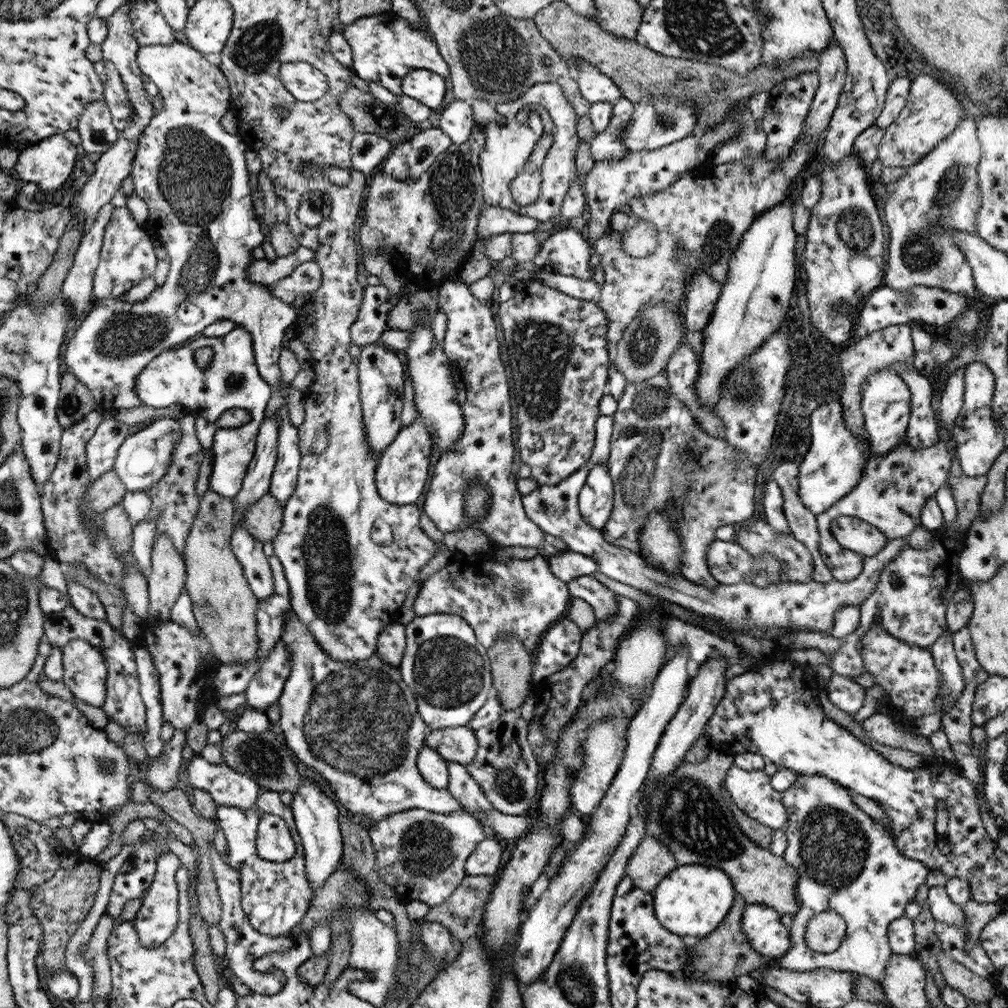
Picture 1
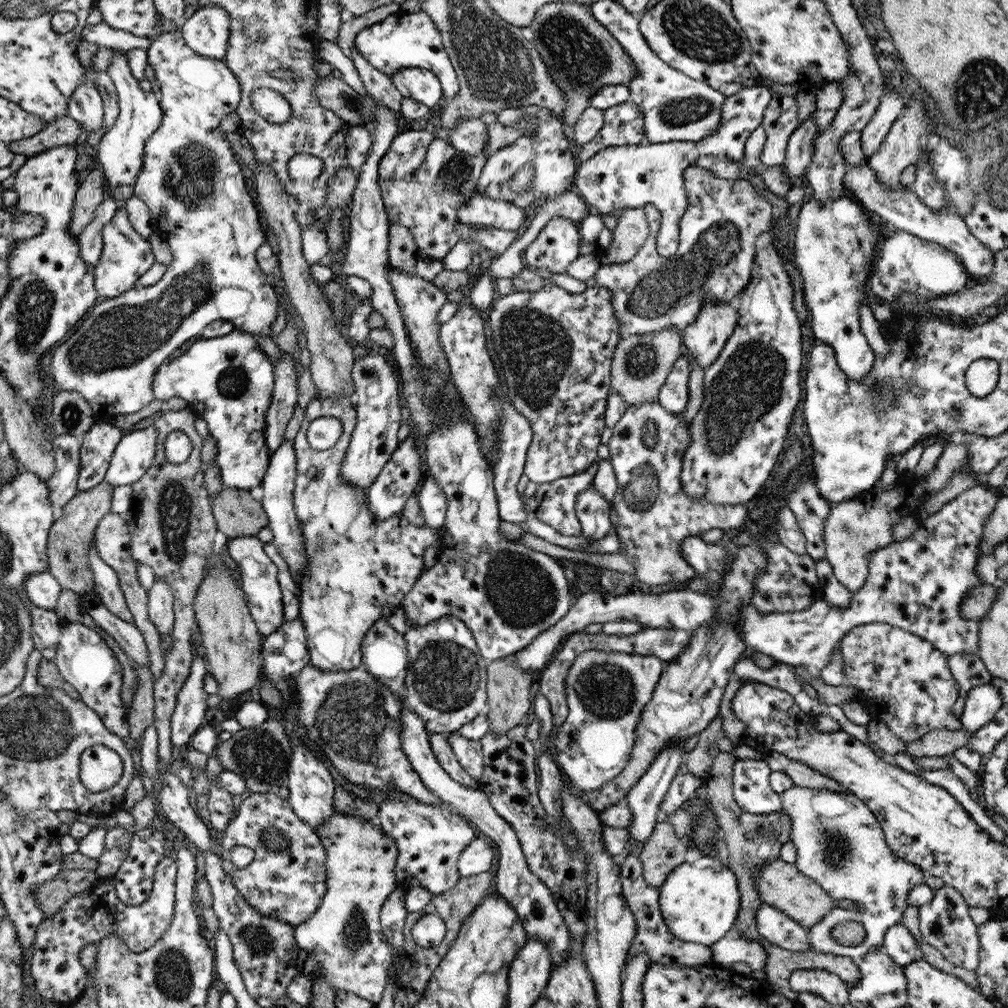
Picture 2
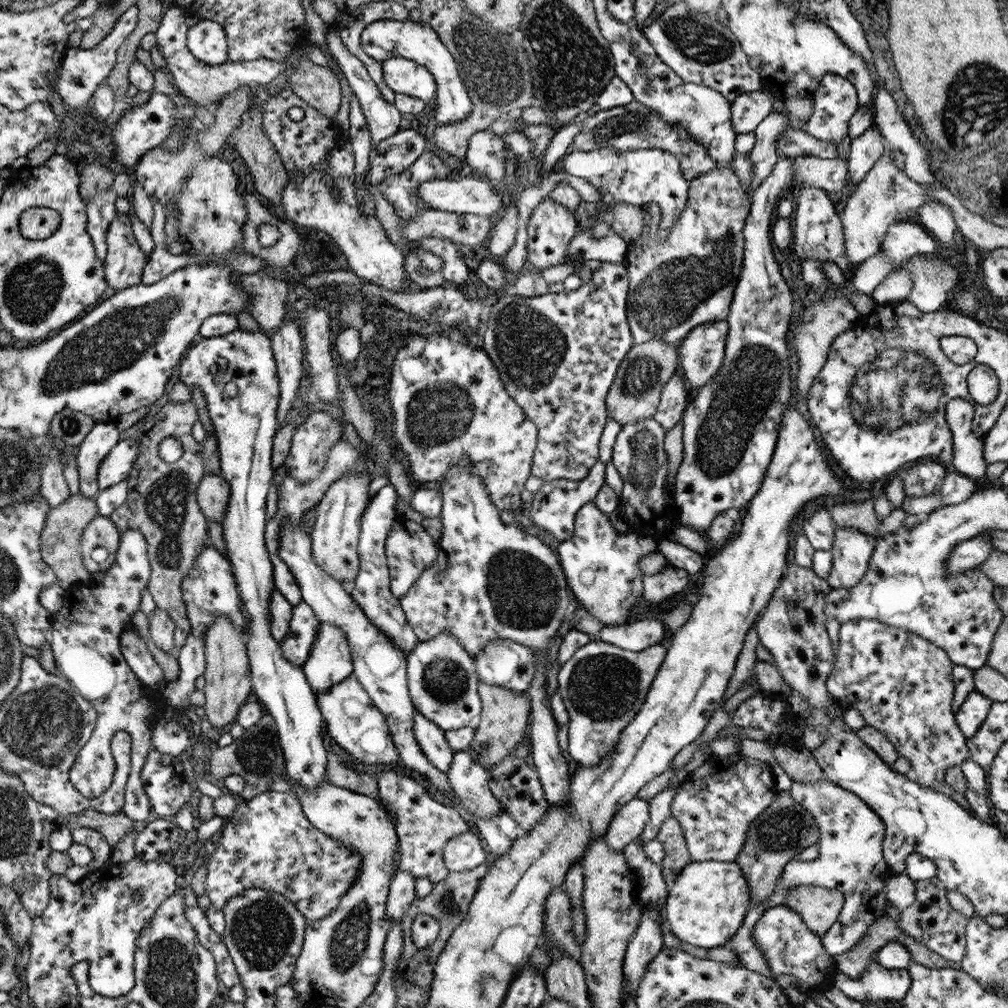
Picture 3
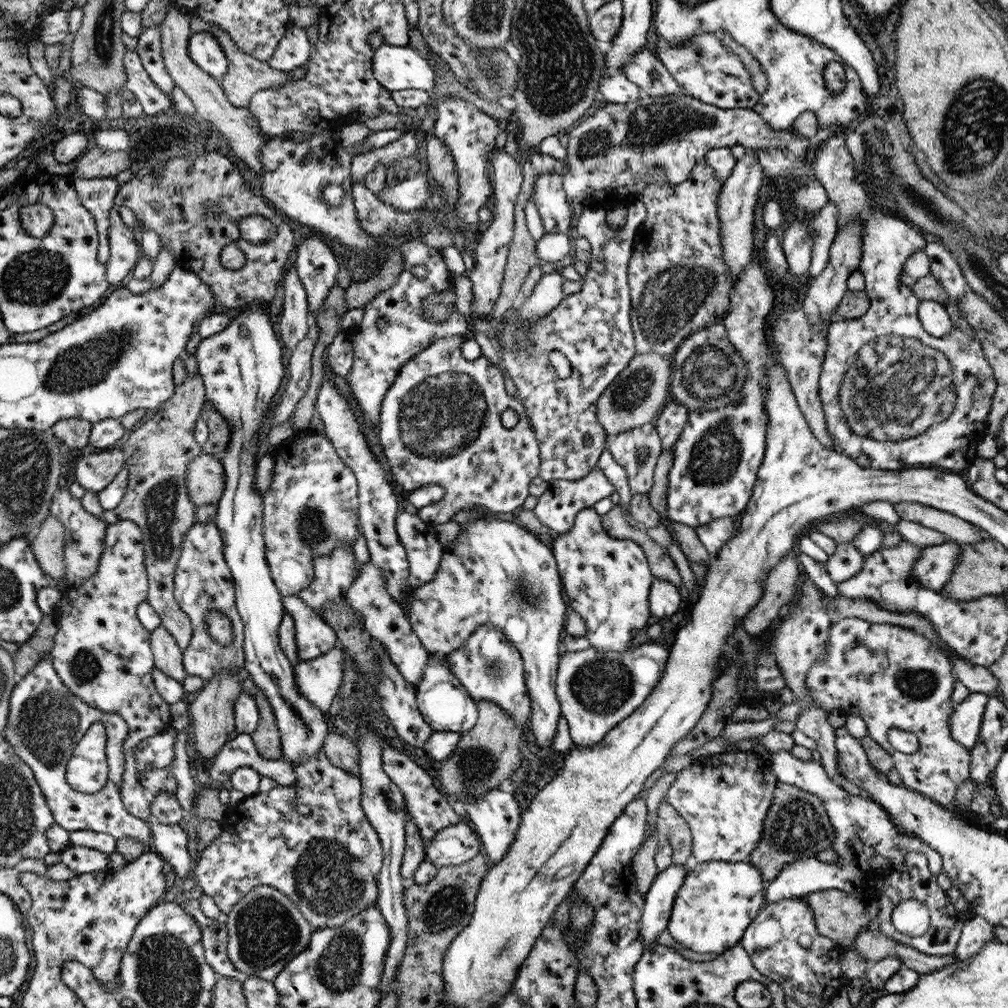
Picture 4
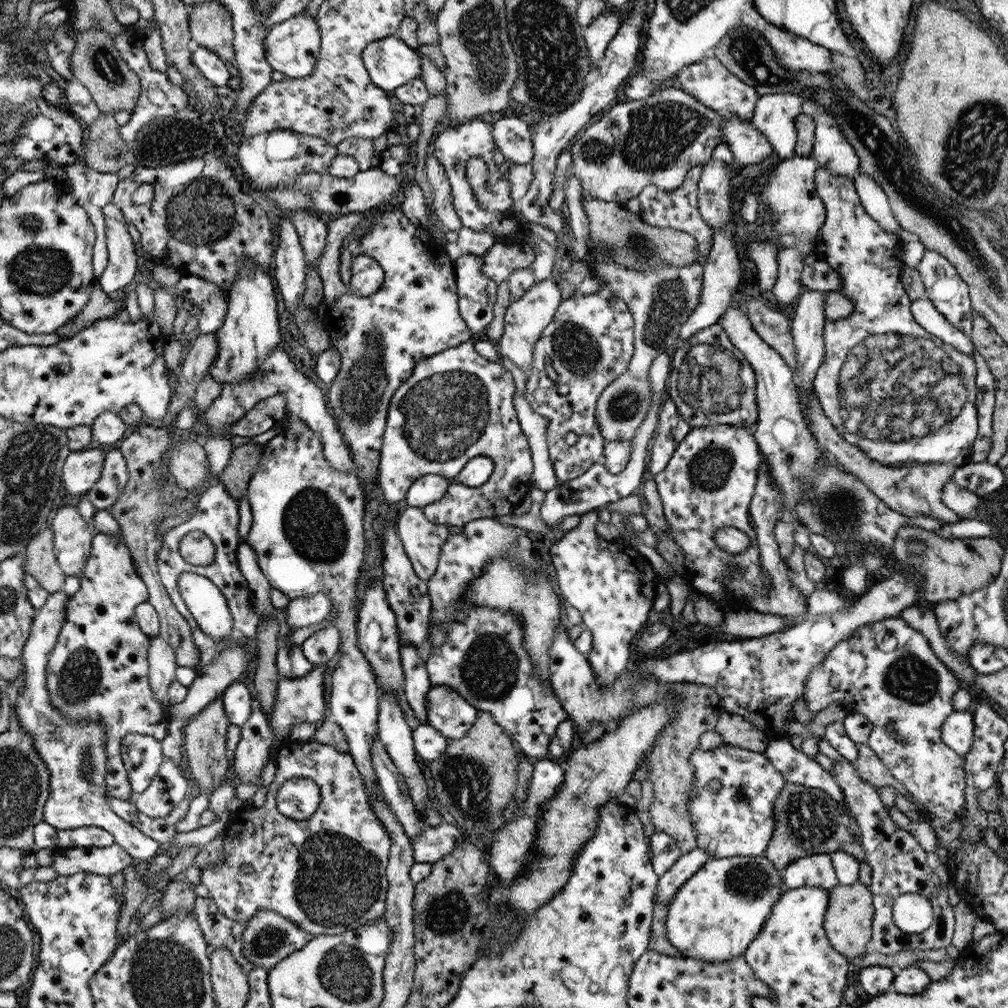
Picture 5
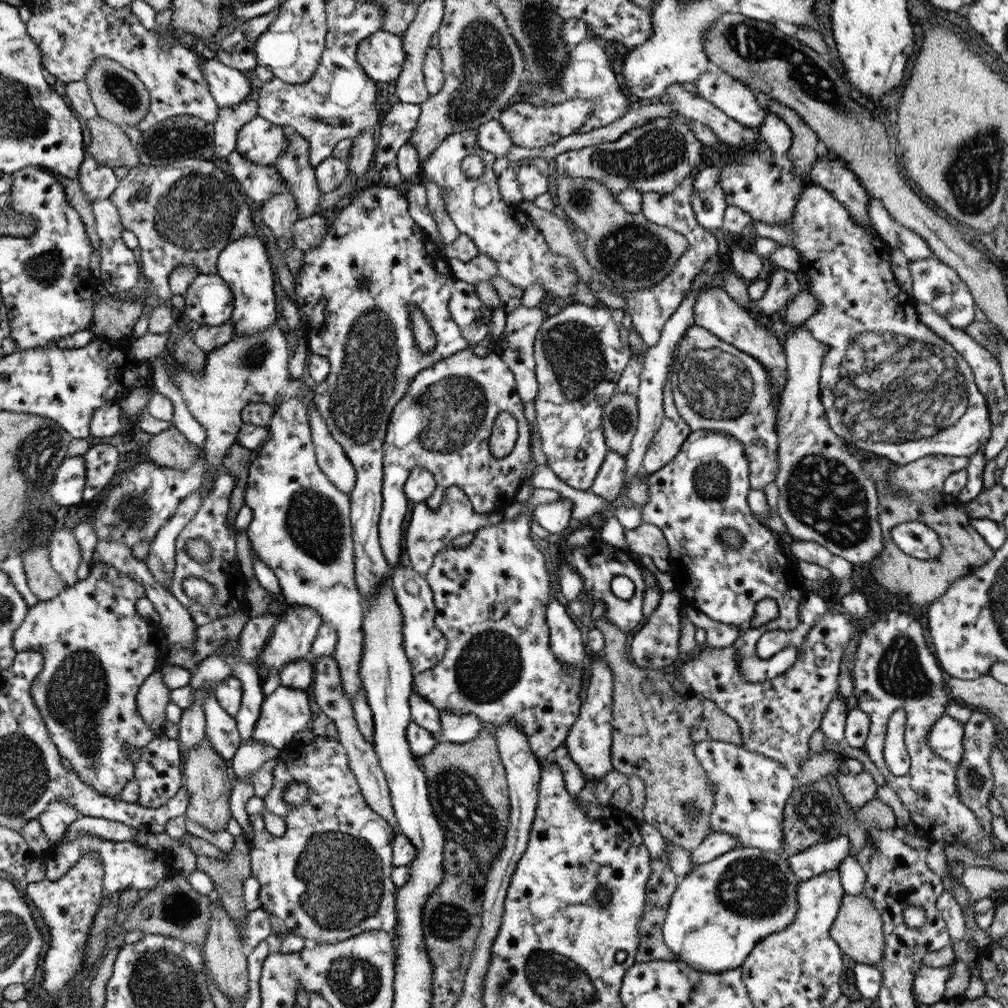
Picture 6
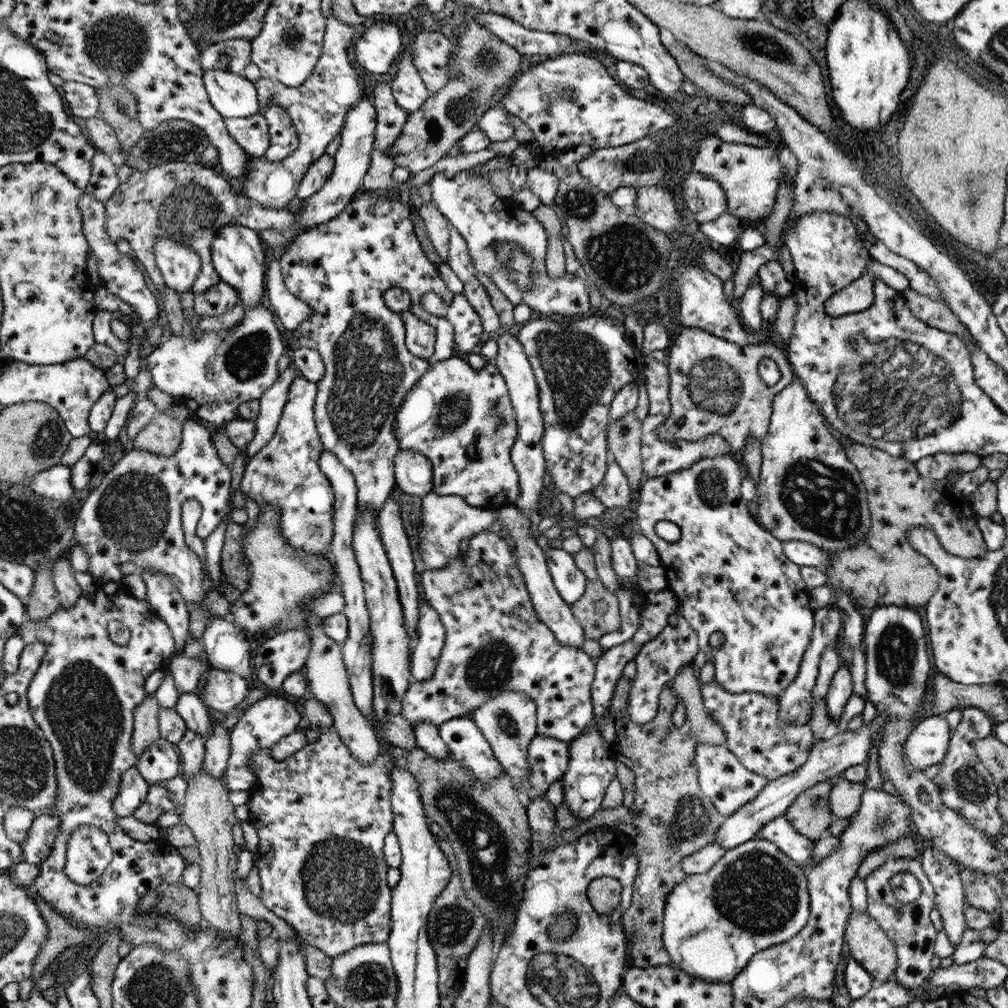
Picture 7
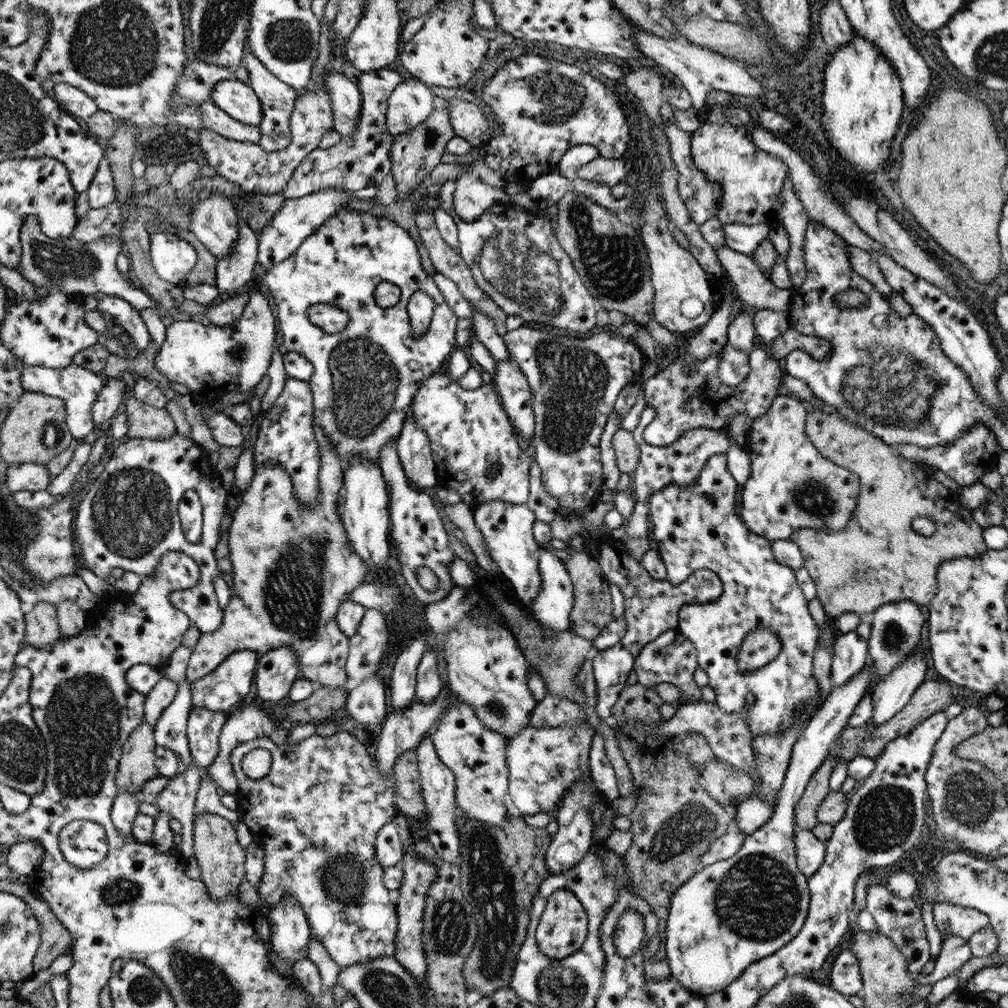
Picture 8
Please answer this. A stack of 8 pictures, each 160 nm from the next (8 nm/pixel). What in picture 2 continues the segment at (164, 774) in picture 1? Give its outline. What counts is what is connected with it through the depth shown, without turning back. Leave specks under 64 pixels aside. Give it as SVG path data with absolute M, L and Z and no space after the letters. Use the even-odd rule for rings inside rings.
M193 650L193 663L188 675L187 681L182 686L181 691L177 694L177 700L172 716L171 723L171 742L172 747L181 747L189 743L194 734L202 728L202 725L206 725L205 721L206 711L208 709L206 704L206 698L208 698L207 692L203 687L204 677L208 674L207 668L203 657L199 652Z

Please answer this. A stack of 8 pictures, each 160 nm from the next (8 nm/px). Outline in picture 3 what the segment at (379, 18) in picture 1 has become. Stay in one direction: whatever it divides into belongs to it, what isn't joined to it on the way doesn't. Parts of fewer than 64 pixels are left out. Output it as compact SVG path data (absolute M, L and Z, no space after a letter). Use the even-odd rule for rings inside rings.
M384 19L373 22L362 32L362 44L368 55L374 56L380 63L393 56L401 56L420 63L433 75L437 84L435 94L435 120L440 124L452 124L469 115L472 101L460 78L456 61L438 38L438 33L426 21L406 19L395 21Z

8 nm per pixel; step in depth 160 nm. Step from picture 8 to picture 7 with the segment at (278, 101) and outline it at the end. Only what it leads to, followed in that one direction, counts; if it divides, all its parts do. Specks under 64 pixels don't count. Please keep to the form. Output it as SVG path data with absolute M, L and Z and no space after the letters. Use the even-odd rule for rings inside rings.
M273 100L261 111L267 120L270 146L265 150L267 160L282 162L289 154L295 152L299 145L297 130L290 115Z

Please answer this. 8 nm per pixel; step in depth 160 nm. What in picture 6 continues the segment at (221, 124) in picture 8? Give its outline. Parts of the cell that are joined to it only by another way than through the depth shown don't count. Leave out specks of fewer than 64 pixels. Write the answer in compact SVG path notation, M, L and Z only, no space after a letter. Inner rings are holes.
M256 116L239 130L237 151L256 164L275 166L287 151L287 142L281 125Z

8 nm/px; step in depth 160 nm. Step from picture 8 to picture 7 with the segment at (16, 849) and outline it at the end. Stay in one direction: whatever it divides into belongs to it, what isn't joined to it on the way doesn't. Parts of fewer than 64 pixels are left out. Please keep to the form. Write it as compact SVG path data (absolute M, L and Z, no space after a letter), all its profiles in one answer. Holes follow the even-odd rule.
M48 813L37 815L26 835L26 839L19 844L22 848L21 860L37 865L47 860L55 847L60 823L60 815Z

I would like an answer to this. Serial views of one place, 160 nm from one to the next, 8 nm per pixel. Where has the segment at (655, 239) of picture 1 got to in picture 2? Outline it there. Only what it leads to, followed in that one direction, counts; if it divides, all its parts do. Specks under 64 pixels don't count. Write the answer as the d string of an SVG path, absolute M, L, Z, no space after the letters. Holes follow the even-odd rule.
M643 208L625 209L613 231L612 245L599 257L601 265L624 263L632 260L646 243L650 231Z

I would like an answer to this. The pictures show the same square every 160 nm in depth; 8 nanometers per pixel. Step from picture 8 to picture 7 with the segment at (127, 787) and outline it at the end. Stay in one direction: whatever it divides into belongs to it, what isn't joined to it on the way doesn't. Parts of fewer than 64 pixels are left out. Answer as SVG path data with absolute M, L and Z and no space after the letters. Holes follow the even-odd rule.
M147 693L145 701L135 713L134 737L131 746L136 756L146 754L162 736L159 732L159 713L162 707L152 693Z

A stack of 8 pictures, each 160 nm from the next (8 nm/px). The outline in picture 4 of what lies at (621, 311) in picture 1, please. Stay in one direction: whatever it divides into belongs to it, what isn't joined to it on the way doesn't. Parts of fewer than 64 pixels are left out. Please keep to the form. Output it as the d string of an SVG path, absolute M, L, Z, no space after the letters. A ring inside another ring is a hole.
M700 160L684 182L673 185L650 184L639 197L646 207L647 215L636 232L637 247L628 262L631 327L637 354L658 353L672 356L685 338L720 321L729 310L728 296L732 291L732 281L722 260L720 219L717 213L723 183L716 178L715 170Z

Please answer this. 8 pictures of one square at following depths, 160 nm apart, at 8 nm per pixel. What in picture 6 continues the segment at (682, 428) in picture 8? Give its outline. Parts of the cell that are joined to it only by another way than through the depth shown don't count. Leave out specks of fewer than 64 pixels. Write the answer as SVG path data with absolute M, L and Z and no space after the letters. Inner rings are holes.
M694 324L688 327L678 343L668 380L678 414L688 423L691 431L718 431L738 439L748 459L749 483L752 490L763 490L770 482L775 482L777 470L780 470L780 462L777 461L777 415L776 406L773 406L770 372L762 367L762 363L720 340L709 330Z

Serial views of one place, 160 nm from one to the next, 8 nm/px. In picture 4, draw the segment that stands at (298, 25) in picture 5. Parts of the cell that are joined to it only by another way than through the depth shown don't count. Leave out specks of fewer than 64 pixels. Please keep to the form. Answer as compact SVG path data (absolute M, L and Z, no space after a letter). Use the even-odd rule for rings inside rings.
M293 25L279 43L274 56L267 63L282 72L291 72L306 65L312 51L306 28Z

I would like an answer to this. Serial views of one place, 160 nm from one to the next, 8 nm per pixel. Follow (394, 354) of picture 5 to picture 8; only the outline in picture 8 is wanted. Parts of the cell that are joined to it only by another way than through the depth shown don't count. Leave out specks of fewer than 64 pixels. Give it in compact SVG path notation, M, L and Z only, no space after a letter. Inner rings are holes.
M342 208L324 222L296 250L293 257L266 271L264 282L274 297L276 310L280 313L284 348L299 352L314 366L314 376L308 381L313 394L314 424L322 426L330 435L331 445L335 446L335 453L343 460L345 470L353 462L353 453L379 465L380 449L385 442L400 434L414 398L413 394L426 379L443 370L456 344L455 328L458 318L448 308L432 277L422 268L416 242L406 230L402 230L402 227L389 218ZM384 281L400 288L401 301L397 307L377 306L374 290ZM416 292L428 294L436 304L428 330L418 338L411 333L410 315L406 310L410 296ZM321 303L336 306L348 313L346 328L336 334L328 334L323 328L312 324L306 316L306 310Z

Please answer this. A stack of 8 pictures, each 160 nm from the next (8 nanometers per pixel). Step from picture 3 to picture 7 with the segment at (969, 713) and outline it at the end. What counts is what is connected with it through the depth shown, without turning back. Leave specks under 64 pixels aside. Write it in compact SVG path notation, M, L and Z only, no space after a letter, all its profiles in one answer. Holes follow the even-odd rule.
M944 713L921 720L902 745L906 764L912 766L910 770L922 772L942 762L951 730Z

